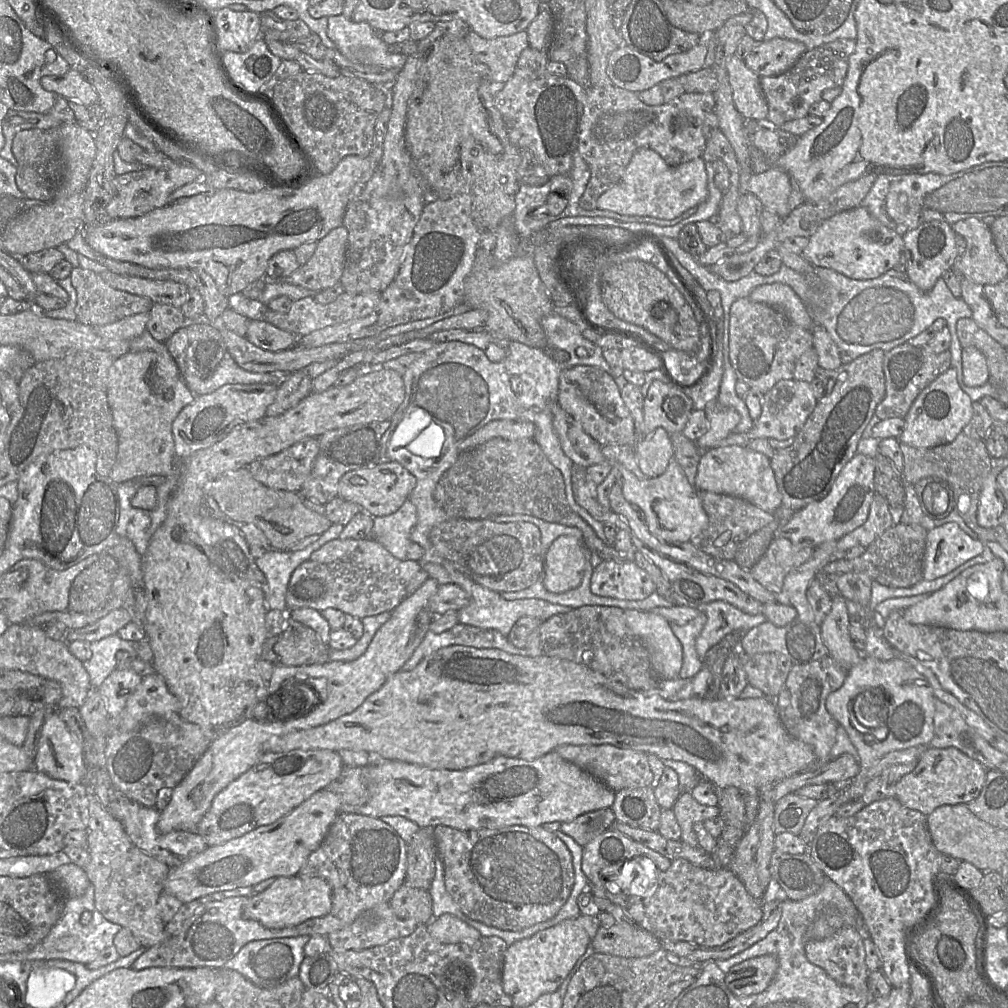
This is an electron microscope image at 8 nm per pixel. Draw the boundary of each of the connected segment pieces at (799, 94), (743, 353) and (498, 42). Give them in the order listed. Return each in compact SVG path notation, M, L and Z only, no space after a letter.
M838 39L807 51L787 72L760 78L768 104L768 116L765 120L758 120L759 127L775 129L787 121L809 115L810 106L822 100L825 90L842 86L848 71L849 57L855 48L856 40Z
M749 296L733 302L729 315L729 359L737 379L763 394L778 381L794 378L800 356L813 348L812 331L793 323L781 310L752 301Z
M470 30L465 40L476 59L487 65L491 81L507 82L514 73L521 52L529 46L527 31L485 39Z

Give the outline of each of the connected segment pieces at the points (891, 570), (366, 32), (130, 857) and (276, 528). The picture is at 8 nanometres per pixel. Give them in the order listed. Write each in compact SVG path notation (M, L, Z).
M899 523L887 529L865 552L853 559L835 559L821 570L826 574L864 573L887 587L912 587L923 579L927 530L920 524Z
M342 14L328 18L327 36L349 61L400 71L407 57L388 51L388 45L366 22L354 22Z
M89 793L87 849L90 861L85 870L94 886L95 907L110 922L129 929L142 947L151 948L164 942L168 935L158 911L158 899L169 874L167 864L137 848L122 823Z
M247 467L221 474L205 486L204 494L212 497L233 523L258 527L270 546L279 551L288 550L311 535L321 535L332 525L325 514L308 509L298 492L271 489L255 480Z

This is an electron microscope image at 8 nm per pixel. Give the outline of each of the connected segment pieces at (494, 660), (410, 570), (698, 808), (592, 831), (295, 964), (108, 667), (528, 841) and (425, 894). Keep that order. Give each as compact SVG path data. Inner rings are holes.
M451 645L438 649L411 671L398 671L392 674L383 686L368 696L353 712L345 714L327 724L314 728L291 732L271 738L262 746L266 752L289 752L291 750L339 750L365 751L376 760L400 761L431 769L463 770L486 763L497 756L534 760L561 745L601 745L610 744L618 748L654 754L659 759L672 759L685 762L694 767L699 775L714 785L716 789L734 786L743 794L759 794L762 787L774 786L777 782L801 773L813 767L816 756L813 748L803 741L792 737L780 721L775 699L762 698L702 698L685 700L666 700L658 695L645 695L643 691L628 688L622 683L609 679L585 665L558 657L512 655L497 648L474 648L463 645Z
M373 538L363 539L352 553L335 562L318 563L309 559L300 564L292 573L286 592L287 612L297 608L313 608L320 612L334 608L359 619L382 612L392 612L407 596L407 585L421 569L420 562L400 560Z
M689 792L680 794L672 810L681 828L681 840L692 847L698 846L698 839L693 825L720 815L718 805L702 805Z
M603 808L578 816L571 822L561 823L560 831L584 847L591 840L613 827L616 817L611 808Z
M303 935L248 942L225 963L224 968L239 972L259 987L272 988L279 986L291 978L299 977L300 965L305 958L304 946L310 937L309 935Z
M118 634L91 642L90 648L92 657L84 661L83 665L89 674L91 686L96 688L116 669L116 654L119 650L128 652L131 659L137 658L134 642L124 640Z
M439 825L432 828L438 857L444 866L445 887L470 919L505 931L521 931L553 918L568 900L575 882L572 855L564 842L542 827L521 825L461 831Z
M403 883L389 901L394 914L402 920L414 920L425 924L432 914L432 897L429 890L415 888Z

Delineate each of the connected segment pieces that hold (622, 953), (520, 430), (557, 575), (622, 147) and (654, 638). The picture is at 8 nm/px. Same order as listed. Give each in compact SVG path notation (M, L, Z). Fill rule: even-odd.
M615 923L611 927L600 926L591 939L590 946L596 953L610 954L620 957L646 957L661 949L661 941L650 932L636 924Z
M493 420L459 443L459 453L479 446L492 438L510 441L533 439L535 426L529 421Z
M573 536L555 539L544 555L543 585L552 593L564 593L582 581L586 558L584 541Z
M611 84L604 87L585 86L585 108L582 118L582 130L577 151L590 168L590 179L579 199L584 210L597 208L598 198L607 190L620 182L633 154L639 148L648 148L658 153L670 166L702 157L707 138L702 131L706 114L714 111L715 97L713 93L687 93L670 102L658 106L650 106L640 100L637 93Z
M625 610L624 616L633 635L646 645L656 676L664 680L679 678L683 649L670 623L652 611Z

